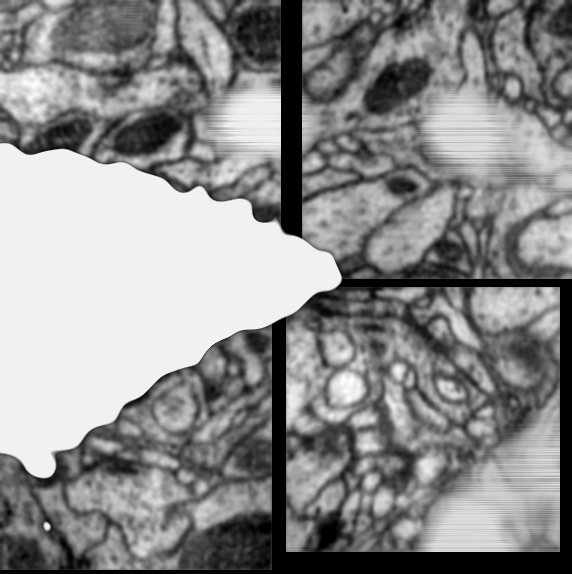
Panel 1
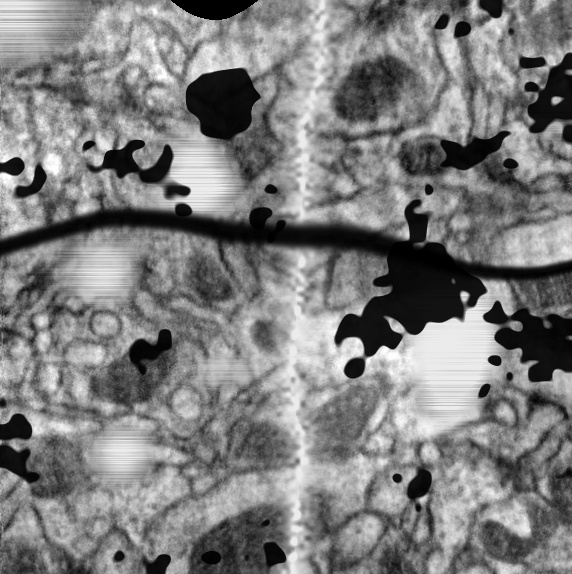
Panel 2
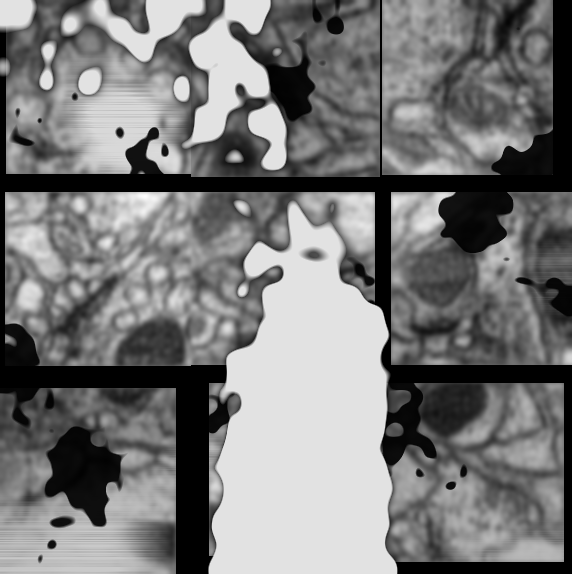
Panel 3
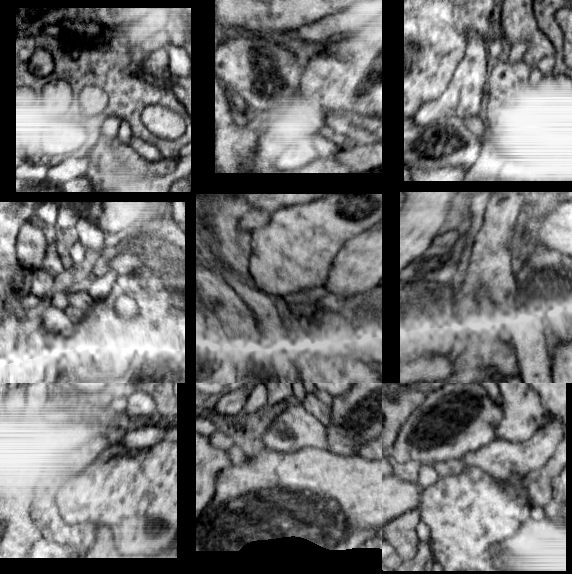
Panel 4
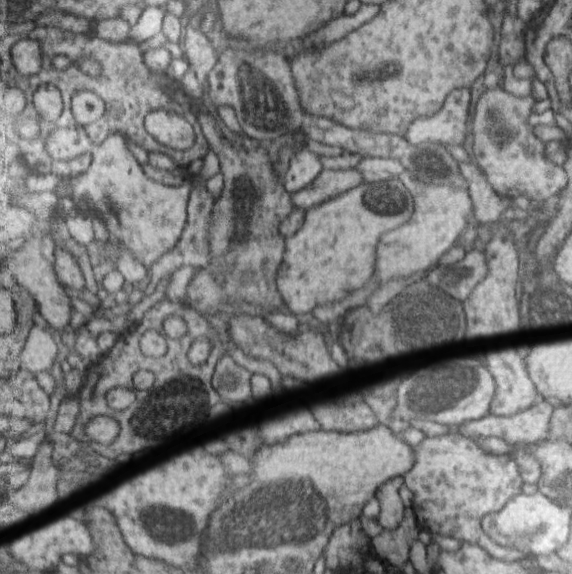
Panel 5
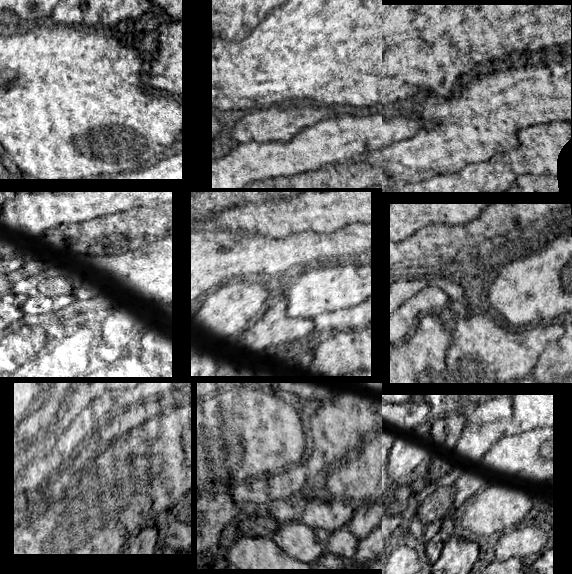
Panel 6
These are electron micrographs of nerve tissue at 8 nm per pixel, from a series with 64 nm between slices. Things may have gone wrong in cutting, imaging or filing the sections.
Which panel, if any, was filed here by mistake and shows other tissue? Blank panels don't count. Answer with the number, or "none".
6

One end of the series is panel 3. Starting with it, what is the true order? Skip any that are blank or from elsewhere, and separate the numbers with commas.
3, 5, 4, 1, 2

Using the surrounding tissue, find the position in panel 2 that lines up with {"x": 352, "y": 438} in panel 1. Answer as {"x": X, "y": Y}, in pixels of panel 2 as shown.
{"x": 69, "y": 211}

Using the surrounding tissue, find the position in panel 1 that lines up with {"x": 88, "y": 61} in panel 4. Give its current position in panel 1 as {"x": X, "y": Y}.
{"x": 365, "y": 312}

